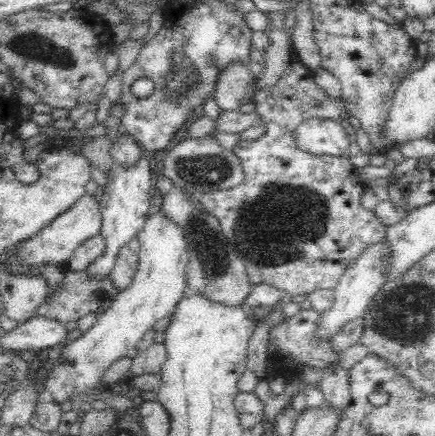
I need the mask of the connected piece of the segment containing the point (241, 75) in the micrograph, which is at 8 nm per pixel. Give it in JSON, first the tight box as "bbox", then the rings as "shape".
{"bbox":[212,61,255,111],"shape":[[[231,61],[220,70],[212,94],[219,108],[235,111],[238,104],[250,102],[255,78],[248,63]]]}

